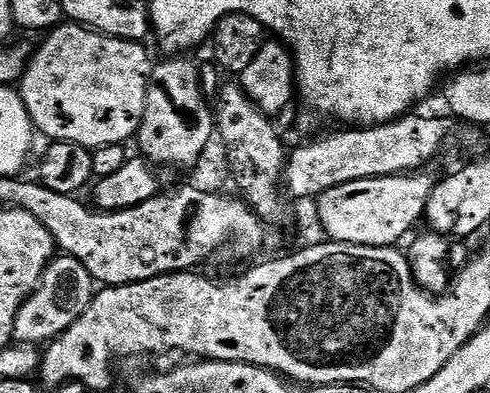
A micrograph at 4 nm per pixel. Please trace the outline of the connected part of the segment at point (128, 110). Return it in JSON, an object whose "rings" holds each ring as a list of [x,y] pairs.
{"rings":[[[59,24],[45,35],[39,50],[35,49],[29,65],[26,66],[26,74],[20,83],[20,93],[24,104],[28,108],[28,116],[34,122],[34,129],[39,135],[47,134],[47,139],[56,142],[71,142],[87,148],[99,148],[104,146],[126,144],[137,135],[142,117],[144,116],[144,104],[146,103],[146,83],[150,77],[152,61],[150,54],[145,50],[142,42],[126,42],[122,38],[112,38],[109,34],[100,34],[96,30],[77,24]]]}

